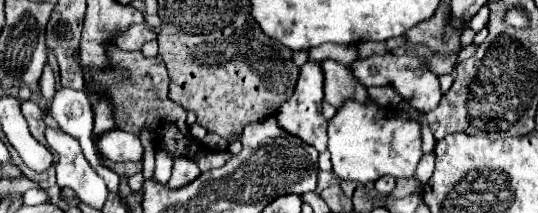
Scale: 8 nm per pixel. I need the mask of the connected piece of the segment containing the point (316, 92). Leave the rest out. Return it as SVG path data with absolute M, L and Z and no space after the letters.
M308 60L300 68L300 78L298 78L294 96L290 100L286 100L282 104L282 108L276 112L276 122L280 124L280 128L284 132L288 132L292 136L298 136L306 144L314 146L318 152L324 152L326 144L328 144L328 134L326 134L328 122L322 116L322 96L324 96L322 88L324 88L324 72L320 68L320 62L310 62Z

